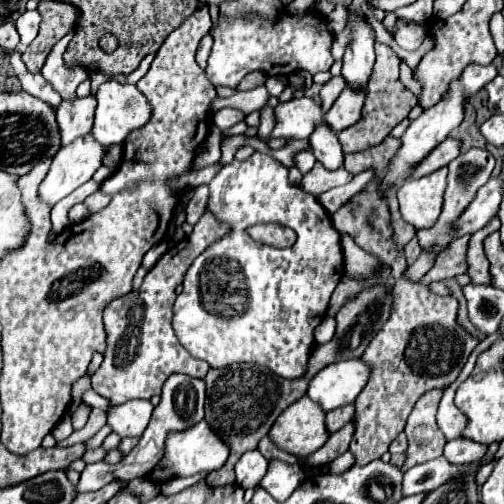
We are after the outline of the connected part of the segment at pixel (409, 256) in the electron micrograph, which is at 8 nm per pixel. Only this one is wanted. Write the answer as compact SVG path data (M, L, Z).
M415 236L404 248L408 265L413 263L419 257L421 251L422 249L419 245L419 241L417 239L417 236Z

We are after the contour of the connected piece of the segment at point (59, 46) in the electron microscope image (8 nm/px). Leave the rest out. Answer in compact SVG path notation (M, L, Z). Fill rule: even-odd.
M73 31L67 33L63 39L59 39L53 45L53 49L41 69L41 75L53 85L53 89L63 97L63 101L75 101L77 85L89 77L89 73L83 67L67 67L63 63L63 53L65 53L65 47L71 41L71 37L73 37Z

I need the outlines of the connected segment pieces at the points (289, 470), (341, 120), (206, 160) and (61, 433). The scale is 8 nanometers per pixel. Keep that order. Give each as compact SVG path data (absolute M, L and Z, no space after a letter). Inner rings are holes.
M271 461L267 475L261 479L261 487L265 487L277 501L289 499L289 495L301 485L305 479L305 469L301 465L287 465L281 461Z
M345 87L333 107L325 113L325 121L335 131L343 131L361 119L361 105L365 105L365 89Z
M211 124L211 129L209 129L208 137L206 138L208 142L208 147L204 150L203 153L196 155L193 159L193 164L196 168L196 171L203 169L206 166L216 163L221 158L221 149L220 141L222 131Z
M66 414L61 420L62 421L58 423L51 432L57 442L66 439L74 431L68 414Z

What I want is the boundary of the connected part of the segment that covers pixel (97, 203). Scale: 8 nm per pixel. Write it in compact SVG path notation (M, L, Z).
M98 190L87 197L84 201L84 204L88 207L91 213L95 213L106 207L110 200L111 197Z

